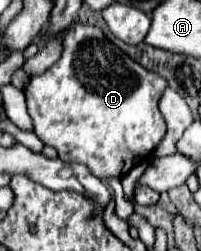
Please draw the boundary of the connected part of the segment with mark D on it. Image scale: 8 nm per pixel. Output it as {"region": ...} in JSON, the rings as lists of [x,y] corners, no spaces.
{"region":[[[72,28],[66,34],[62,58],[50,66],[48,72],[32,76],[24,90],[24,96],[28,114],[34,120],[36,136],[44,144],[56,146],[60,160],[86,164],[94,176],[108,180],[126,176],[162,142],[166,134],[166,120],[158,110],[158,98],[166,86],[166,80],[134,62],[128,54],[114,46],[100,28]]]}

